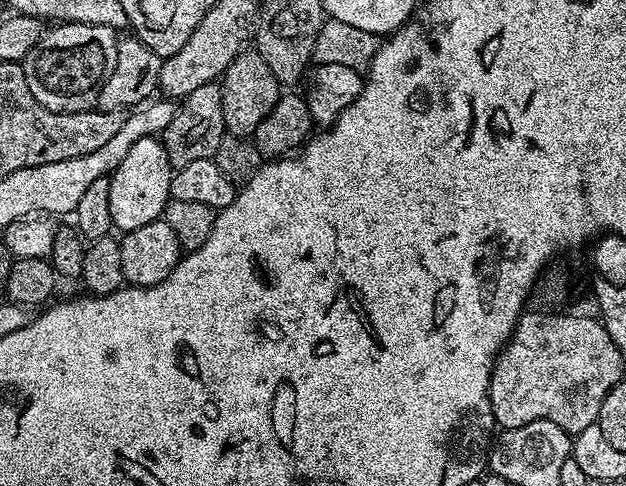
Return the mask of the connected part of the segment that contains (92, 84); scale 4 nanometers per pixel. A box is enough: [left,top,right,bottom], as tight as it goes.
[22,22,118,112]

